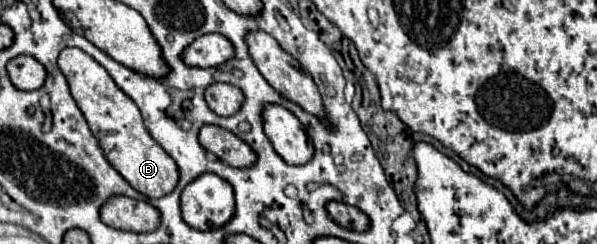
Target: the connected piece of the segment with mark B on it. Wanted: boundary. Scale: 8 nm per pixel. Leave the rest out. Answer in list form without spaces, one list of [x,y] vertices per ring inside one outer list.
[[[67,47],[59,53],[59,69],[67,77],[71,87],[71,95],[83,111],[93,135],[97,137],[101,149],[109,163],[129,181],[133,189],[149,199],[163,197],[177,187],[179,167],[177,163],[163,151],[163,147],[149,135],[143,125],[141,111],[109,77],[103,65],[99,65],[93,57],[77,47]]]

